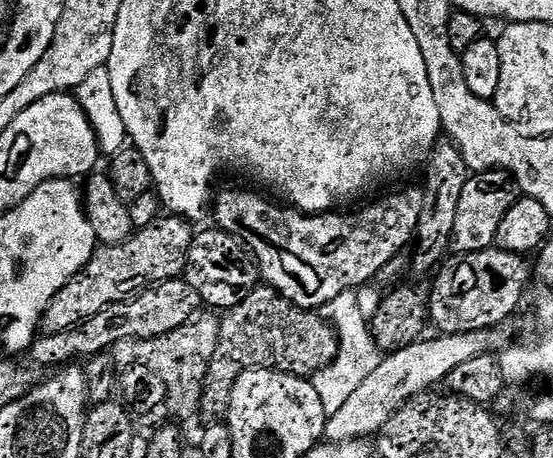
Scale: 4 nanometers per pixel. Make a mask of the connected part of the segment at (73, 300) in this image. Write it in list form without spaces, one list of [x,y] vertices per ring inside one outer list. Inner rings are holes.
[[[181,215],[159,216],[151,221],[145,232],[133,233],[123,243],[97,247],[89,262],[88,276],[79,275],[65,287],[64,295],[49,303],[44,315],[47,328],[45,331],[49,335],[65,333],[99,317],[112,305],[125,301],[127,288],[136,285],[140,280],[159,284],[183,277],[188,268],[188,254],[196,240],[192,226],[193,223]],[[157,227],[166,229],[157,230]]]

